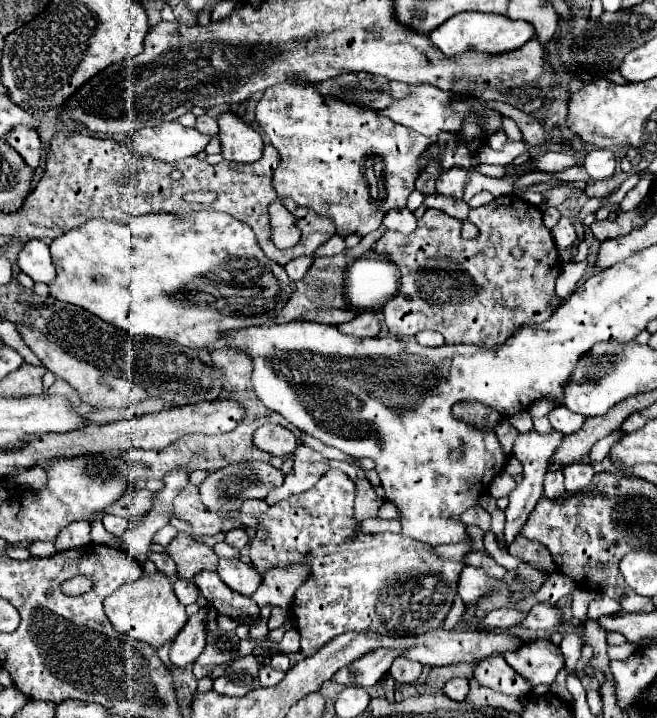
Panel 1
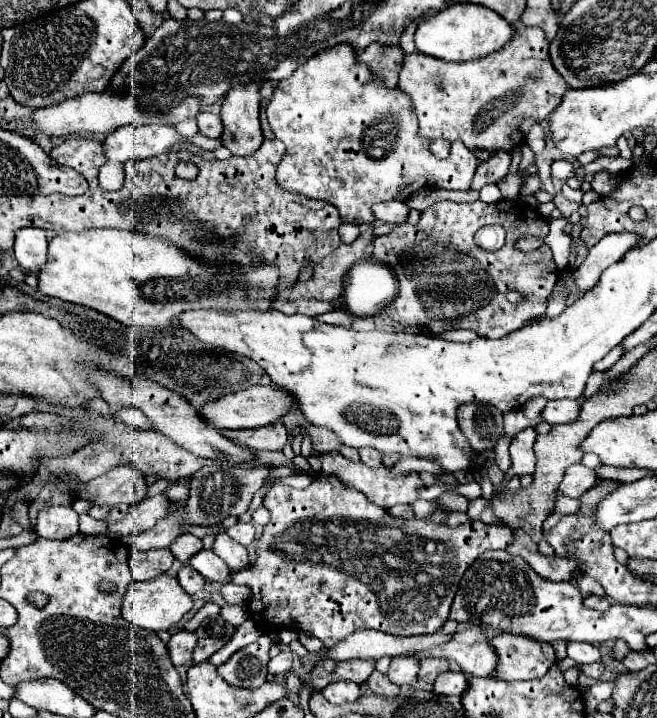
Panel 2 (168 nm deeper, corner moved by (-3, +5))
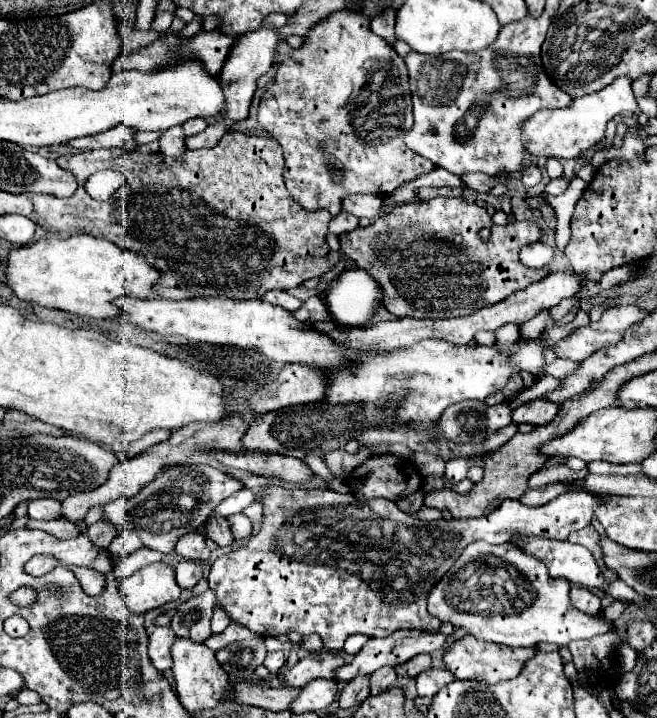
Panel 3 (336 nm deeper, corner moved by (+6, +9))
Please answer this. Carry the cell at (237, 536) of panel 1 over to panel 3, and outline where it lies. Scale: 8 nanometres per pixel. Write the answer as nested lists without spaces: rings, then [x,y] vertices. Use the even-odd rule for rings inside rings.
[[[243,513],[229,515],[227,521],[229,521],[229,527],[231,527],[235,539],[247,539],[247,537],[251,535],[251,529],[253,529],[253,527],[251,527],[251,521],[249,521]]]

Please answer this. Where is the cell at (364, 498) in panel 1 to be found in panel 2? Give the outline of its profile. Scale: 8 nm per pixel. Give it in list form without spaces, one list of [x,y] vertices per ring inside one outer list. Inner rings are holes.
[[[330,451],[330,453],[314,453],[320,457],[320,465],[322,465],[322,471],[324,473],[336,473],[344,483],[352,485],[354,489],[362,491],[374,505],[382,507],[382,509],[390,509],[398,503],[412,503],[418,499],[418,493],[416,489],[422,485],[418,473],[404,473],[404,475],[398,475],[394,479],[386,477],[388,475],[388,467],[380,467],[380,469],[370,469],[368,465],[364,463],[354,463],[354,461],[348,461],[344,459],[340,453],[336,451]]]

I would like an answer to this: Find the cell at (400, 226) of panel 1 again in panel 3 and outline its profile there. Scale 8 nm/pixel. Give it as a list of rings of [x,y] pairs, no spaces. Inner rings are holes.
[[[347,195],[343,199],[343,211],[357,217],[377,219],[381,215],[381,207],[383,199],[379,195]]]

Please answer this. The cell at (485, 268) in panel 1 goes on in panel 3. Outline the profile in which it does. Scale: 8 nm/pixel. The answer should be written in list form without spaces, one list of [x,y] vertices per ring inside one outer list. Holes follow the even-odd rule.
[[[437,197],[437,199],[431,199],[431,201],[413,201],[413,203],[397,205],[397,207],[393,207],[391,211],[383,213],[375,223],[371,223],[371,225],[367,225],[367,227],[357,227],[357,229],[353,229],[353,231],[349,231],[349,233],[343,233],[343,235],[339,237],[339,241],[341,241],[341,253],[347,255],[349,259],[353,259],[355,265],[357,265],[359,269],[369,271],[369,275],[381,285],[385,309],[387,309],[391,315],[395,315],[395,317],[417,317],[417,319],[439,319],[439,317],[445,319],[445,317],[465,317],[465,315],[473,315],[475,311],[479,311],[479,309],[483,309],[483,307],[489,307],[489,305],[493,305],[493,303],[499,303],[499,301],[507,299],[509,295],[513,295],[515,291],[525,289],[527,285],[539,281],[541,277],[547,275],[547,269],[529,269],[529,267],[525,267],[525,265],[519,261],[519,251],[521,251],[525,245],[535,243],[535,241],[539,241],[539,239],[541,239],[541,231],[539,231],[537,223],[533,223],[533,221],[513,221],[513,223],[507,223],[507,225],[503,225],[503,227],[493,225],[491,215],[487,213],[485,207],[479,207],[479,205],[475,205],[475,203],[473,203],[473,205],[467,205],[461,197]],[[483,227],[491,227],[491,239],[489,239],[489,241],[481,241],[481,237],[479,237],[479,231],[481,231]]]

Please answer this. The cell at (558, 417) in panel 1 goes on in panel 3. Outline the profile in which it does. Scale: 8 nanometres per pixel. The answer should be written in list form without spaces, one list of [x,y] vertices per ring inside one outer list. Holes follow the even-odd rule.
[[[533,399],[511,411],[513,423],[531,423],[535,427],[547,425],[557,415],[559,403],[551,403],[547,399]]]

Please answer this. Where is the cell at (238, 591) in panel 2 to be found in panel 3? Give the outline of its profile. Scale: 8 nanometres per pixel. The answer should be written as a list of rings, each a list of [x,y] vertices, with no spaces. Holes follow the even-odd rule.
[[[207,589],[201,595],[195,595],[177,607],[177,613],[171,617],[171,629],[177,637],[189,637],[195,643],[203,643],[209,635],[213,611],[213,591]]]

